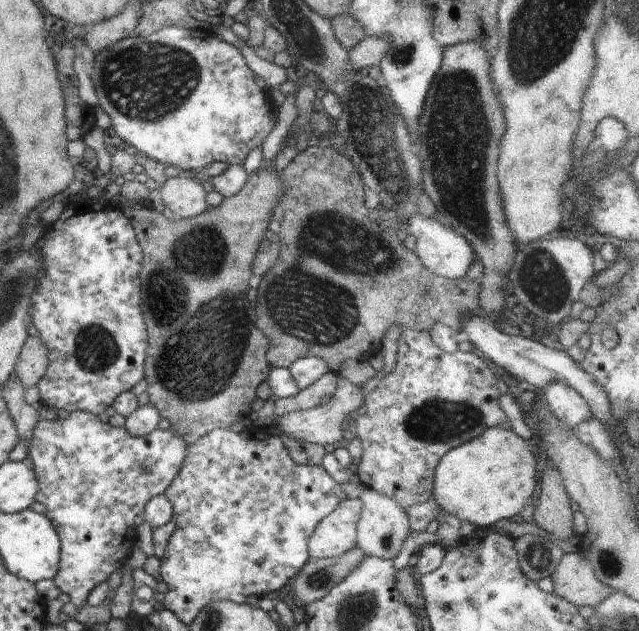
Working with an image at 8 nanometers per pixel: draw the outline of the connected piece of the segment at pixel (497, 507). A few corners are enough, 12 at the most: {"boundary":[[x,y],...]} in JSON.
{"boundary":[[508,423],[450,449],[434,498],[466,530],[520,515],[531,442]]}

